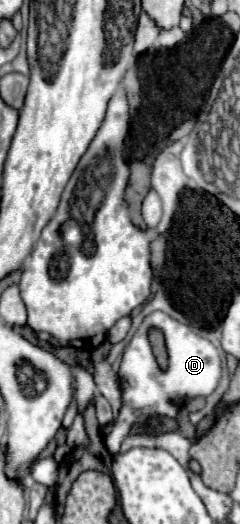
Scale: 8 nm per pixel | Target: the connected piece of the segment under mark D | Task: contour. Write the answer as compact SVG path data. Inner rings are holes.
M166 312L148 314L144 322L140 324L138 332L128 342L124 356L122 356L118 376L120 376L124 408L120 410L120 418L116 420L112 432L104 440L106 448L112 454L118 454L120 444L130 432L134 422L154 422L154 416L174 418L184 398L212 394L220 380L220 372L222 372L220 354L218 354L218 348L210 340L198 336L190 326L170 318ZM152 328L160 328L160 332L164 334L164 342L168 350L168 370L166 372L158 368L154 354L152 354L152 344L148 338Z

